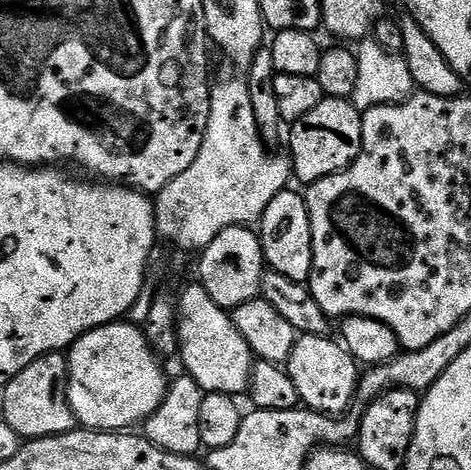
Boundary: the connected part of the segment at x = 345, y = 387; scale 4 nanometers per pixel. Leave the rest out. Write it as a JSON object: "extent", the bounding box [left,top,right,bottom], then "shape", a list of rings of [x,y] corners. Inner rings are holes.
{"extent":[287,335,359,416],"shape":[[[300,335],[297,343],[291,348],[287,373],[291,376],[291,384],[295,384],[295,392],[299,392],[300,405],[306,410],[340,416],[354,405],[359,381],[359,364],[336,337]]]}

